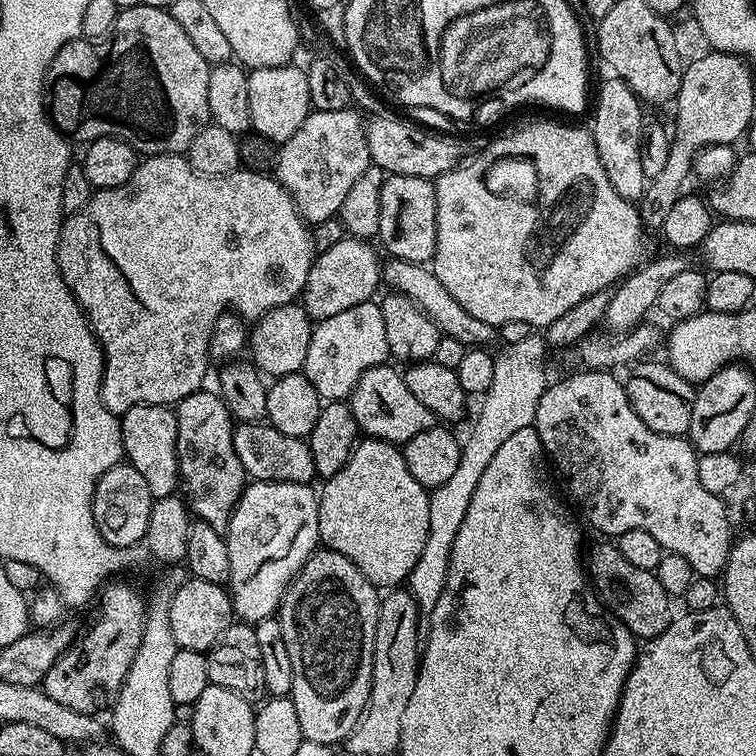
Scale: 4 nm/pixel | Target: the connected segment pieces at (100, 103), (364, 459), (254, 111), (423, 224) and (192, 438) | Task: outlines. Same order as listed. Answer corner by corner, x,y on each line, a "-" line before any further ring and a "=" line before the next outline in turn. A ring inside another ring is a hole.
138,2
133,8
121,11
120,17
114,22
112,33
104,39
94,41
77,38
66,46
62,46
62,50
58,50
58,54
52,59
46,77
46,107
56,129
64,133
69,141
87,142
98,138
118,138
122,142
126,142
137,154
144,156
184,154
187,153
190,142
194,142
198,133
203,128
207,128
210,123
210,98
206,98
206,93
210,91
211,73
212,68
206,62
206,58
202,58
202,54
198,54
198,49
190,42
190,37
182,30
182,26
178,26
178,22
174,22
171,11
=
361,439
346,466
342,466
338,474
327,477
323,484
324,489
321,487
318,492
320,544
327,551
350,558
377,589
392,590
403,585
414,570
414,562
422,558
422,546
426,546
426,534
430,530
429,489
423,488
418,478
410,474
403,451
388,440
=
289,62
282,66
253,68
248,72
251,131
270,138
277,146
285,144
294,130
306,122
308,113
313,111
307,71
303,67
295,68
294,65
=
385,175
382,194
380,195
380,209
378,210
378,230
380,231
379,243
384,243
383,251
391,259
405,260
415,264
428,264
436,249
438,238
438,202
436,201
436,186
433,181
426,178
414,178
413,176
=
201,390
182,398
174,408
178,422
179,491
195,519
227,533
232,511
246,487
246,477
238,454
234,454
232,411
215,391

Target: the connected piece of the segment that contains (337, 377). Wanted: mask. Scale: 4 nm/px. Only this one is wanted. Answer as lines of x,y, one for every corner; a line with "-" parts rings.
367,300
358,306
350,306
350,310
342,310
342,314
334,314
334,318
321,320
313,327
303,373
310,386
318,390
321,401
347,401
354,386
358,386
358,378
362,378
366,370
385,363
389,356
382,310
379,303

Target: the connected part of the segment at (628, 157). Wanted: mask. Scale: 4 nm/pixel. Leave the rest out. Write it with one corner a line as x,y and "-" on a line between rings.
619,78
611,79
602,81
597,92
595,89
594,108
596,104
596,113
592,116
590,131
598,146
598,158
602,158
602,170
606,170
606,178
610,178
610,186
614,186
614,190
618,190
618,194
622,194
622,198
636,202
644,193
644,187
648,185
650,179
646,174
642,174
642,154
640,153
640,139
646,123
643,112
645,109
642,107
640,97
634,94
634,90
626,81

